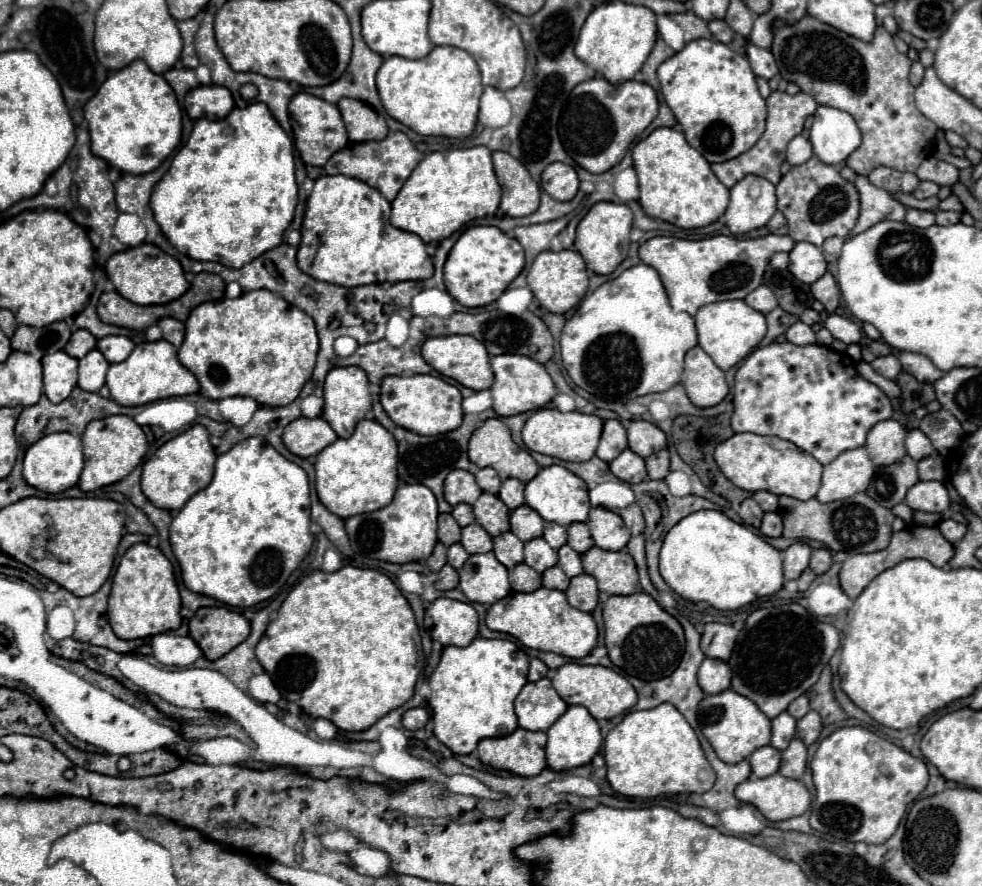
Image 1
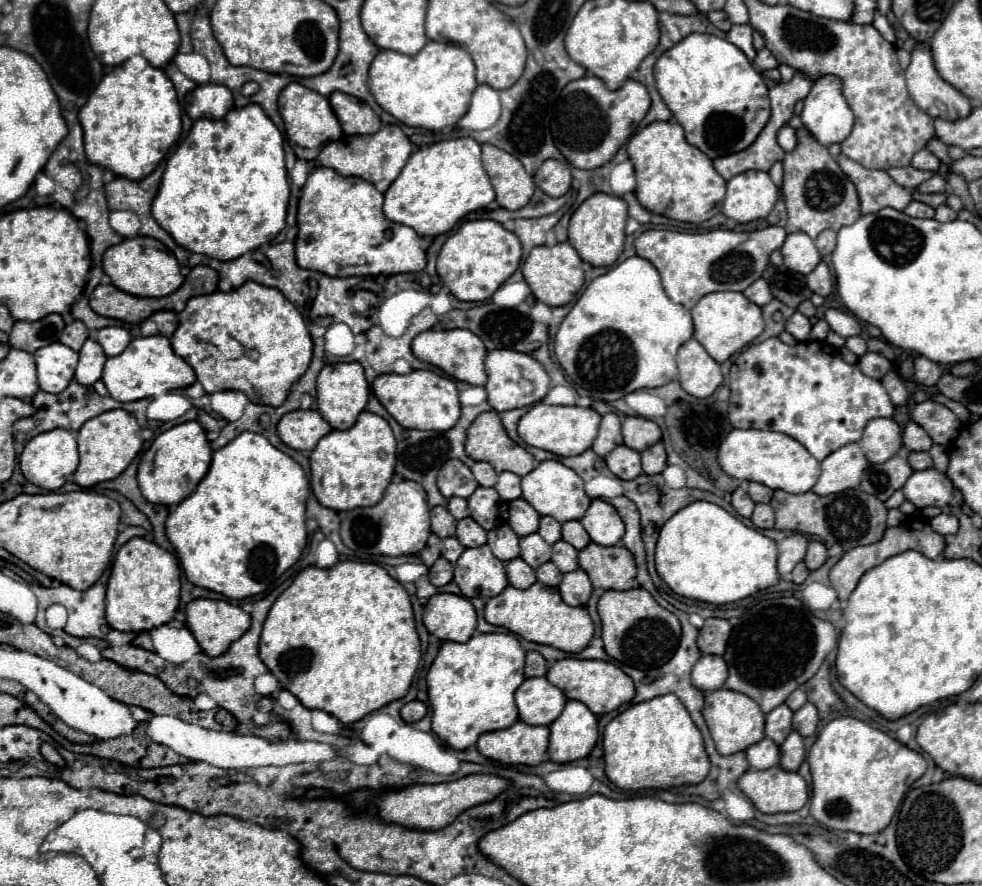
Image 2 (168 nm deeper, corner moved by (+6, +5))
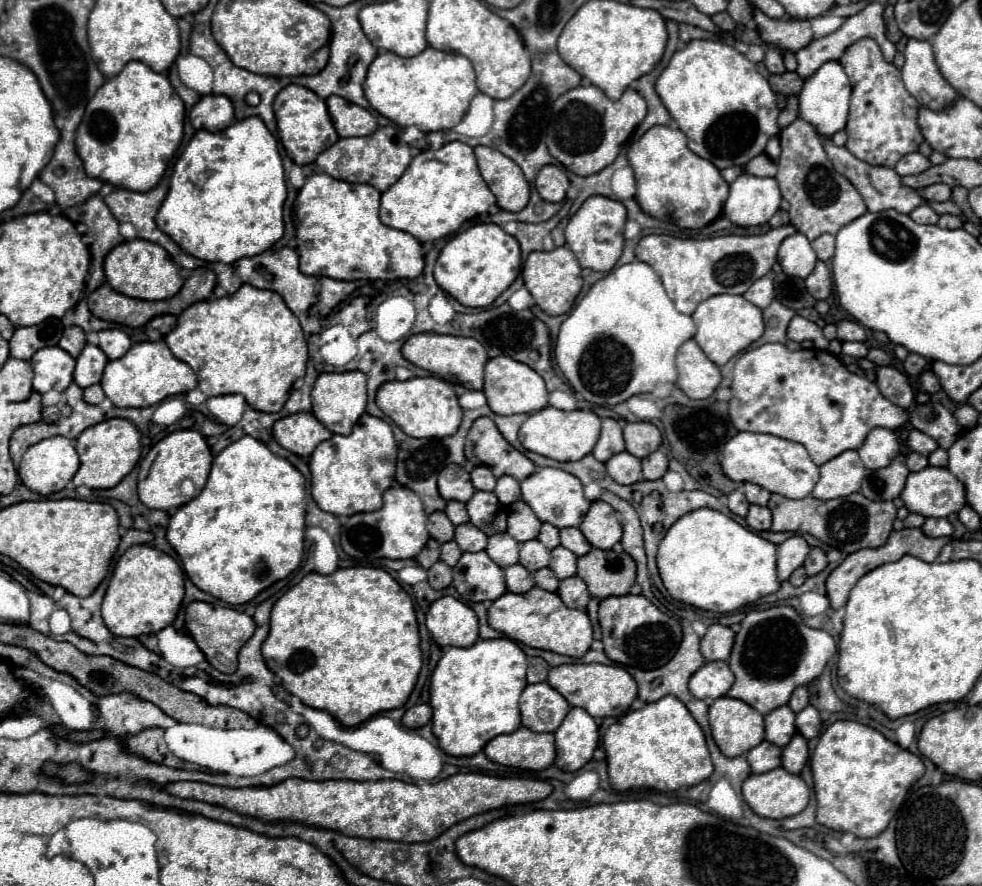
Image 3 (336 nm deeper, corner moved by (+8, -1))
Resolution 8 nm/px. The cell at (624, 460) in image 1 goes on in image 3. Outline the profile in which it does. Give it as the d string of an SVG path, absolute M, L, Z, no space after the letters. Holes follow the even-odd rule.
M622 451L606 461L606 473L620 485L632 485L642 479L640 459L628 451Z

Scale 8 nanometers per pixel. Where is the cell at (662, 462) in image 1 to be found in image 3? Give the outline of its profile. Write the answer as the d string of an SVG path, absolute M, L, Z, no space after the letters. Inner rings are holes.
M654 451L646 459L642 459L642 473L644 479L660 479L668 471L668 459L660 451Z

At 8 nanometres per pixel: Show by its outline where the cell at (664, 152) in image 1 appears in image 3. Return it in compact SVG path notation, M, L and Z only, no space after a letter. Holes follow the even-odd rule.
M662 125L648 129L630 145L628 161L638 187L634 199L648 215L672 221L682 229L702 229L720 215L728 195L728 183L710 161L686 147L686 135L680 129Z

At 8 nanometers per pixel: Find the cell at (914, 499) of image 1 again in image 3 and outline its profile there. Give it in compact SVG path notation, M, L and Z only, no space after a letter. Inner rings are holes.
M930 465L922 471L908 475L906 487L900 497L904 499L908 511L920 513L924 517L948 517L950 513L958 513L966 503L962 483L946 467L930 467Z

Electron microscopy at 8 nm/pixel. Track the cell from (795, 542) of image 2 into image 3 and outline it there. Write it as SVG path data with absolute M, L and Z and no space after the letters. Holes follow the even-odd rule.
M798 535L778 545L778 579L786 581L792 575L792 571L804 563L808 551L810 551L810 545Z

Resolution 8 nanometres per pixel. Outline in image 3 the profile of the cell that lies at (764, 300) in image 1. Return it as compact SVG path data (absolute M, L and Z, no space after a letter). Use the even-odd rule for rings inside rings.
M762 277L744 293L744 299L754 303L760 309L766 309L774 299L774 281L770 277Z

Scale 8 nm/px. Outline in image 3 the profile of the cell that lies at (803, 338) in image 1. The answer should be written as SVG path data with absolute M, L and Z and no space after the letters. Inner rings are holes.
M796 315L790 321L790 325L788 325L788 339L798 341L798 343L808 339L808 341L814 343L816 349L828 349L828 341L824 339L822 329L816 323L812 323L812 321L808 321L808 319L800 317L800 315Z

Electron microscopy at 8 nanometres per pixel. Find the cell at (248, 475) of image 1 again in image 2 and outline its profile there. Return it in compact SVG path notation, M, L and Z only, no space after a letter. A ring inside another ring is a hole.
M244 431L212 455L212 465L196 491L186 497L166 519L166 535L176 549L180 565L190 583L216 591L227 599L246 599L266 591L286 569L290 569L306 547L306 497L310 483L304 469L286 453L276 449L264 435Z

